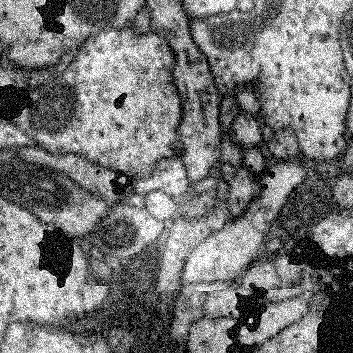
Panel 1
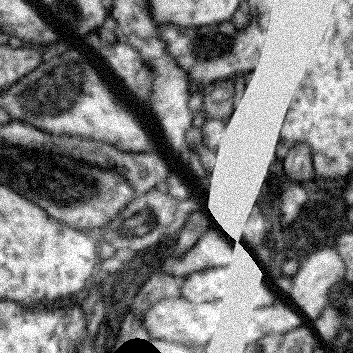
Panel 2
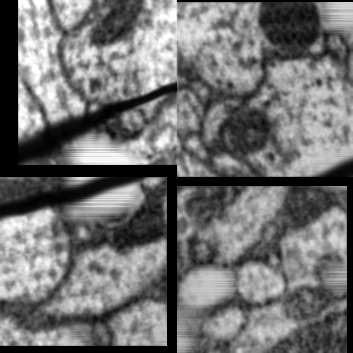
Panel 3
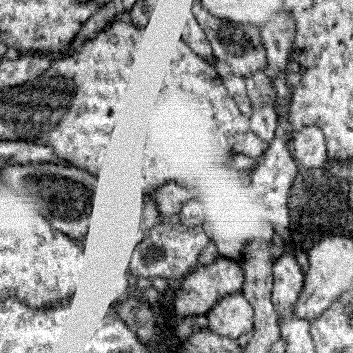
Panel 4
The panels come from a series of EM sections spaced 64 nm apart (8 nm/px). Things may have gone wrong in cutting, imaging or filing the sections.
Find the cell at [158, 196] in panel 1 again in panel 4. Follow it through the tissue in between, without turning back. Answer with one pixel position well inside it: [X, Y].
[194, 214]

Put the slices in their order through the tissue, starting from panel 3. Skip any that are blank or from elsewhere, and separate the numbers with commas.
3, 1, 2, 4

